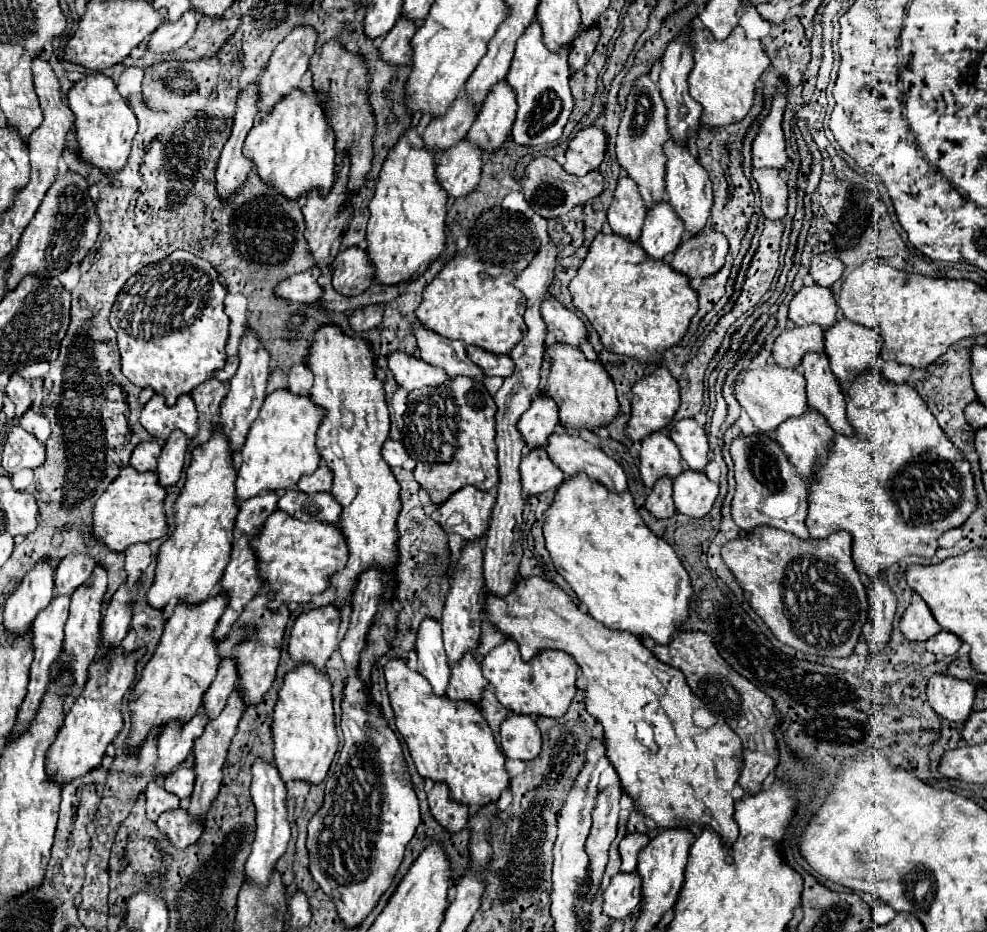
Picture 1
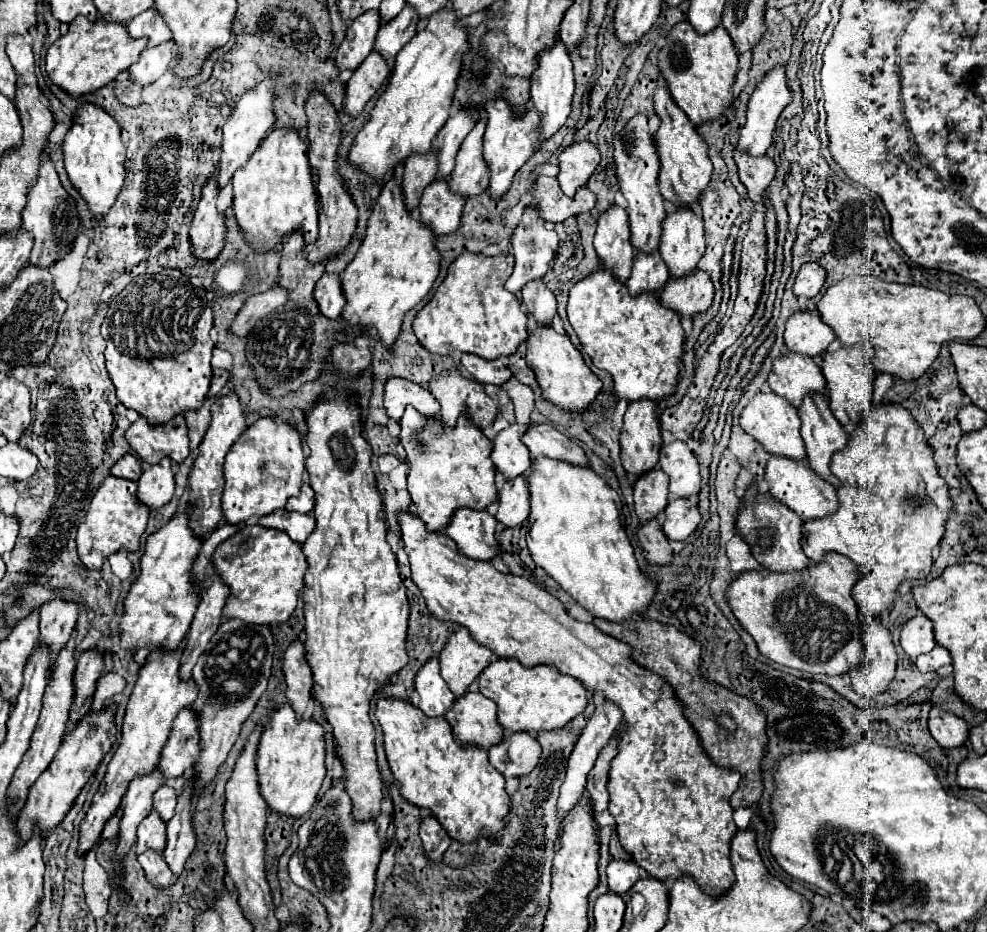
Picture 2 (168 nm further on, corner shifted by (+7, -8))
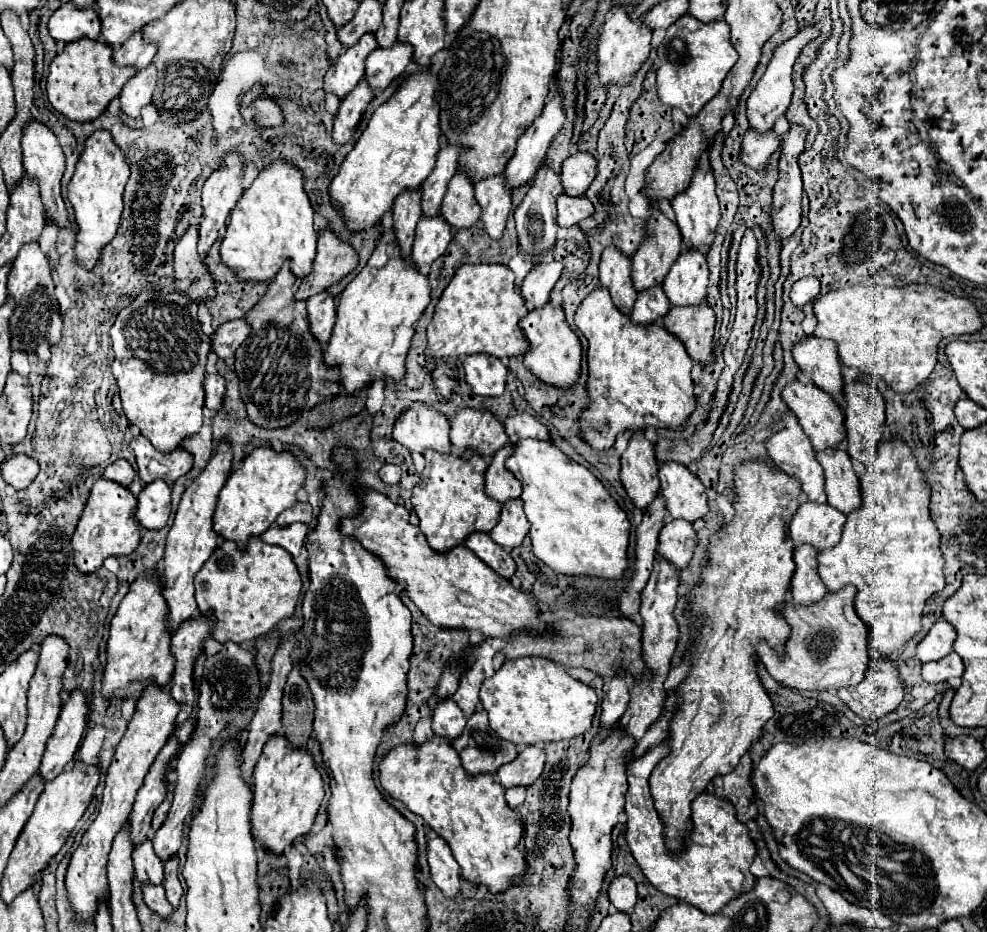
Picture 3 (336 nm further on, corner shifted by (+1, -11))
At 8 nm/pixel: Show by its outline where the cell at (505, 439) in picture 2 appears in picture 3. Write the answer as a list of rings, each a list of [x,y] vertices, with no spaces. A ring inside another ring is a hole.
[[[512,443],[504,445],[500,451],[494,453],[494,457],[490,461],[490,467],[486,471],[486,493],[492,499],[496,499],[498,503],[504,503],[508,499],[520,497],[520,493],[522,493],[520,481],[506,467],[506,459],[512,453],[514,453],[514,445]]]

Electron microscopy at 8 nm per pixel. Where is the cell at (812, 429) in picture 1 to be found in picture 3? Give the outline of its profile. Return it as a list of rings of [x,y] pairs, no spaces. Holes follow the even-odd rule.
[[[804,499],[790,521],[790,537],[794,545],[810,543],[814,549],[826,549],[840,541],[846,515],[828,503],[812,503]]]

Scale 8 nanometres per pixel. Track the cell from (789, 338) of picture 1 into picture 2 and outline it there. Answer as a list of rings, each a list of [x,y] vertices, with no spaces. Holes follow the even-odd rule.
[[[788,354],[774,362],[768,376],[768,386],[774,394],[786,398],[794,408],[800,408],[806,394],[826,394],[826,380],[822,370],[810,356]]]

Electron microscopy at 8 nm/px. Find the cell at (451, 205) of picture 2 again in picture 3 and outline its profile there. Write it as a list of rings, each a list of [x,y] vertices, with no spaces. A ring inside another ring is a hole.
[[[432,215],[432,217],[422,217],[418,227],[416,227],[416,239],[414,239],[414,247],[412,247],[412,255],[410,259],[422,267],[422,265],[430,265],[434,259],[438,259],[446,247],[452,241],[452,233],[454,227],[444,221],[444,217]]]

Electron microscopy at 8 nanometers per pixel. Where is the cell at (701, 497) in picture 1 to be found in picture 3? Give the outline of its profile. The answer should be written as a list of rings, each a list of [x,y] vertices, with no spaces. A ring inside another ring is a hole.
[[[670,519],[658,539],[658,553],[674,563],[678,569],[684,569],[692,559],[692,553],[698,545],[694,525],[686,519]]]

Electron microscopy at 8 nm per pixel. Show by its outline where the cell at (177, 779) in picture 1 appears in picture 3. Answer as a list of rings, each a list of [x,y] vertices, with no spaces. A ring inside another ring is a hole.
[[[164,801],[164,803],[156,809],[154,819],[152,819],[152,829],[154,829],[154,831],[158,831],[158,829],[160,829],[160,825],[166,821],[168,811],[170,811],[170,801]]]

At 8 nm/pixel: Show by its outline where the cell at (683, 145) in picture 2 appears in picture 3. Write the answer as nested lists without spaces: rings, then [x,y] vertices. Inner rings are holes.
[[[710,163],[706,167],[698,167],[694,171],[694,177],[688,185],[688,189],[684,189],[682,193],[674,195],[674,199],[670,201],[676,213],[676,223],[678,229],[682,233],[684,245],[690,249],[708,249],[720,219],[720,209],[718,209],[718,197],[716,197],[716,179],[712,173]]]

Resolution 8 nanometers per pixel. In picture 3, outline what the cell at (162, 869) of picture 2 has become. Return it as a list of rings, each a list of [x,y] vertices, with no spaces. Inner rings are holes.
[[[144,883],[142,885],[142,893],[144,893],[144,901],[160,915],[166,915],[172,913],[172,905],[168,903],[166,899],[166,893],[164,893],[164,885],[154,885],[154,883]]]

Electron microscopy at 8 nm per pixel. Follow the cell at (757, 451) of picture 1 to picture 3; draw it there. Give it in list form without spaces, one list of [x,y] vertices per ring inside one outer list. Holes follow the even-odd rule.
[[[808,543],[800,545],[800,549],[794,549],[794,563],[796,571],[792,573],[790,591],[794,597],[794,603],[812,603],[826,595],[826,585],[822,583],[818,575],[818,563],[816,563],[816,549]]]

